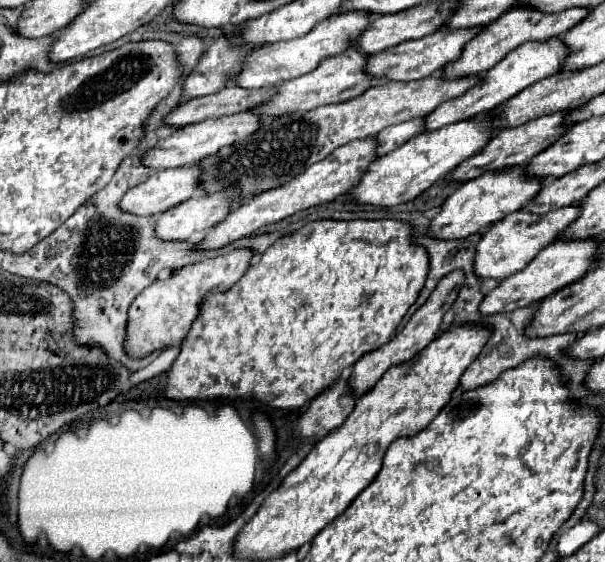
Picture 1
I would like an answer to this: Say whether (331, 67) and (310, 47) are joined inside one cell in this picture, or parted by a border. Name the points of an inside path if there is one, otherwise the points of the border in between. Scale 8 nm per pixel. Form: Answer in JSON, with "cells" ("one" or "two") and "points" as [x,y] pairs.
{"cells":"two","points":[[276,86],[314,71],[323,59],[336,57],[344,53],[349,46]]}

